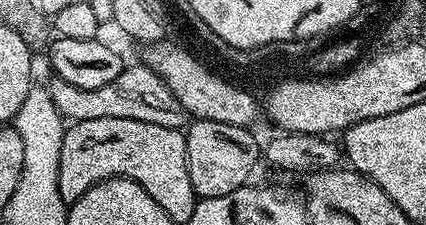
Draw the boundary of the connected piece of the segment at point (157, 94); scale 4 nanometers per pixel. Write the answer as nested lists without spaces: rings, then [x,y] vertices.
[[[144,65],[126,66],[115,77],[115,81],[107,81],[107,85],[99,85],[99,89],[79,89],[67,81],[57,79],[54,87],[48,92],[55,101],[55,109],[66,120],[95,121],[95,117],[123,117],[127,121],[147,121],[151,125],[184,128],[187,116],[183,105],[179,105],[179,97],[171,93],[171,89],[155,72]]]

